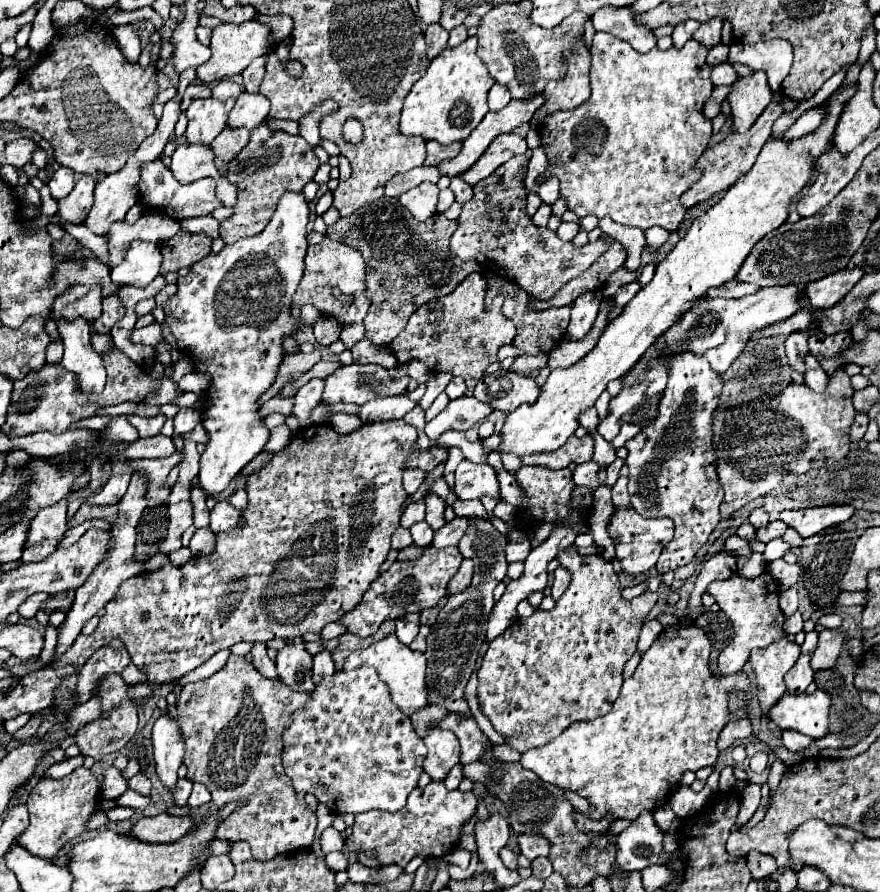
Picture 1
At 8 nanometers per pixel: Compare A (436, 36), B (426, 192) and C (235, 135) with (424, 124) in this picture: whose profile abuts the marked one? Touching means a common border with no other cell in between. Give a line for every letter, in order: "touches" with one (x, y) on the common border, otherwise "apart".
A: touches (438, 53)
B: apart
C: apart

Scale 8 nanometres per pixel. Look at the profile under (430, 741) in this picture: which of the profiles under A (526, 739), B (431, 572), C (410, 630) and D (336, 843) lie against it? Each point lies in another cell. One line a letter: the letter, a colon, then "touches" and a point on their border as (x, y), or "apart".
A: apart
B: apart
C: apart
D: apart

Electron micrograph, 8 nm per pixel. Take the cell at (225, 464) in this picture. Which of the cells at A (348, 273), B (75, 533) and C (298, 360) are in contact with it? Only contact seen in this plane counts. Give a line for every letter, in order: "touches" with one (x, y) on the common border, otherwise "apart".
A: touches (301, 276)
B: apart
C: touches (270, 385)

